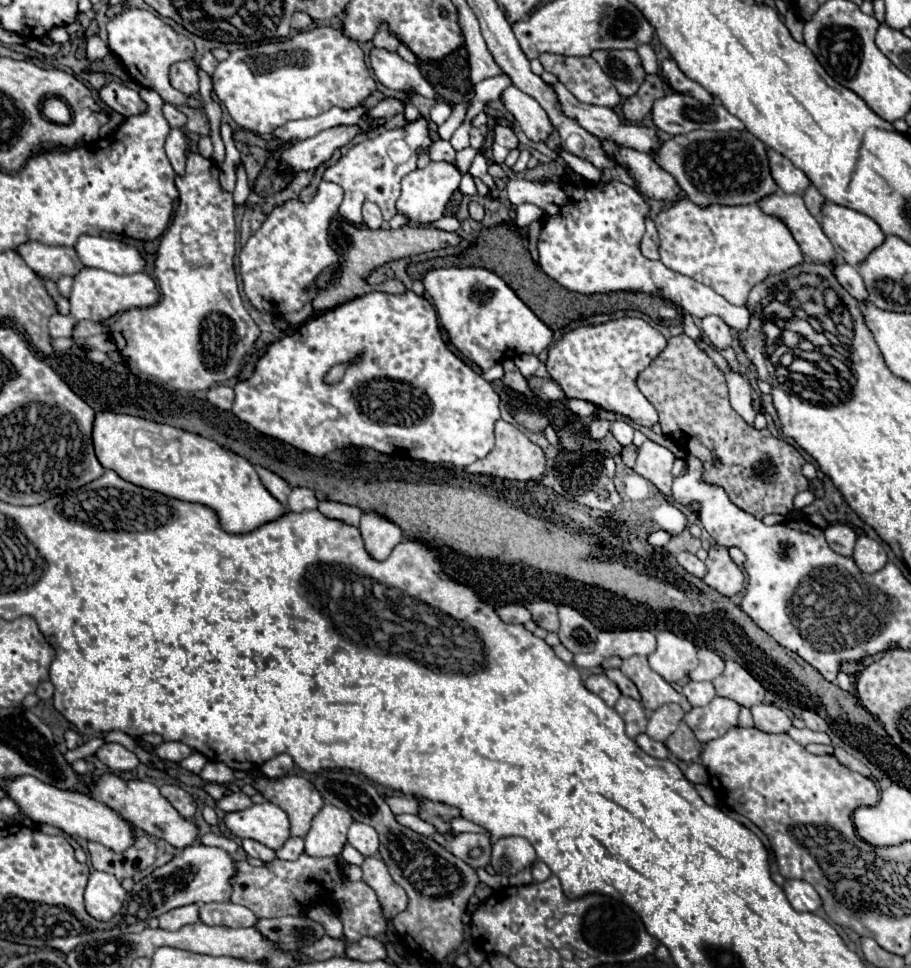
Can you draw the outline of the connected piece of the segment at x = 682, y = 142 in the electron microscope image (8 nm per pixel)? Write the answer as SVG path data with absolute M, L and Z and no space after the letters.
M692 130L664 142L654 160L670 172L688 198L700 206L708 204L754 204L760 198L778 190L768 170L766 146L748 130L738 132L708 132Z

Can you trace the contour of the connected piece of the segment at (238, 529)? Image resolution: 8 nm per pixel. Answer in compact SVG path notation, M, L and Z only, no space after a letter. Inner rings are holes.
M98 412L94 418L92 442L94 442L96 458L100 460L100 464L104 468L114 470L120 478L124 478L136 486L160 492L170 498L210 506L212 510L216 510L216 514L220 518L220 526L226 532L244 534L244 532L250 532L250 530L262 526L264 522L276 520L282 514L286 514L284 504L280 504L262 486L254 466L246 458L218 446L210 438L174 428L170 424L156 424L152 420L138 418L138 416L116 414L116 412ZM140 430L148 432L150 436L156 436L160 440L160 446L164 446L164 448L170 444L178 444L178 454L180 454L178 462L156 458L152 448L138 446L136 434Z

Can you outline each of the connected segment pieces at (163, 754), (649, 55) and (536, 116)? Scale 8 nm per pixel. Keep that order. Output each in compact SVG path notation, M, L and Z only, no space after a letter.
M164 742L162 746L156 748L156 754L164 760L170 760L170 762L180 762L184 758L188 758L190 754L194 754L196 750L192 750L190 746L182 744L182 742Z
M638 46L636 52L640 54L640 60L642 60L642 66L644 66L646 74L656 74L658 72L658 64L656 64L654 50L650 46Z
M508 86L500 94L500 102L516 118L516 122L520 124L520 128L524 130L524 134L530 140L538 142L538 140L546 140L550 136L550 132L552 132L550 120L534 98L526 96L516 86Z

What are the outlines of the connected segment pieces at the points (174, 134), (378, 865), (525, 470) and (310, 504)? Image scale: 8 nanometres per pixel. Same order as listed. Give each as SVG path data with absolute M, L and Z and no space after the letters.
M172 128L168 138L166 138L166 154L172 162L172 168L176 170L176 174L184 174L184 166L186 166L186 136L180 128Z
M374 856L364 858L362 872L362 882L366 882L376 892L386 920L394 920L400 912L404 912L404 908L408 906L406 892L392 880L384 860Z
M498 420L494 450L486 456L486 466L476 472L502 476L508 480L514 478L542 482L542 478L546 476L546 454L540 446L530 442L516 426Z
M292 488L290 496L288 496L288 508L294 512L304 512L304 510L312 510L318 506L318 498L314 494L314 490L310 488Z

